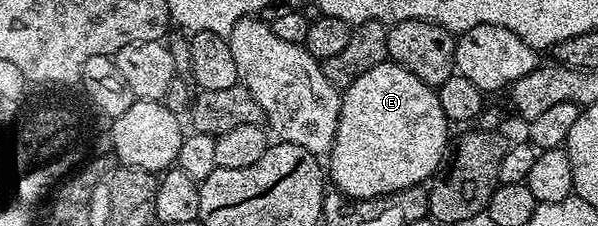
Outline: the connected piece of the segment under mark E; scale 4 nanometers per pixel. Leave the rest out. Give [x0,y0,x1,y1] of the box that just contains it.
[329,60,449,200]

